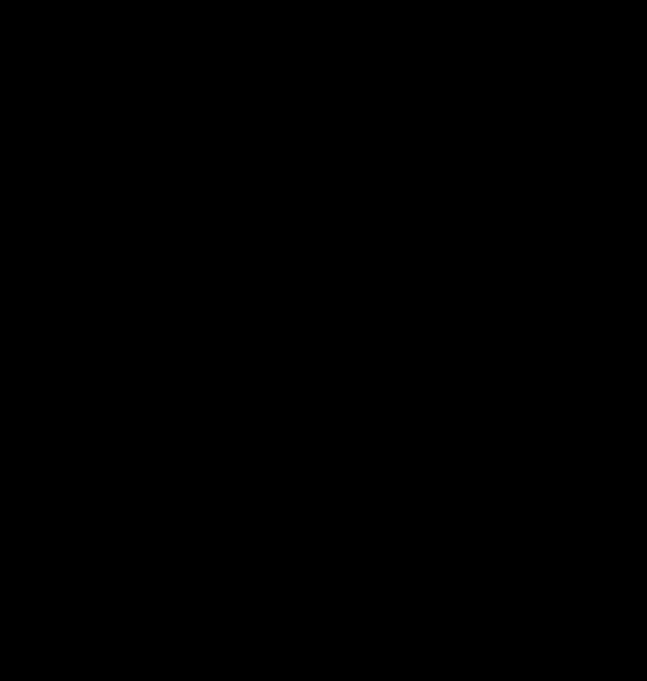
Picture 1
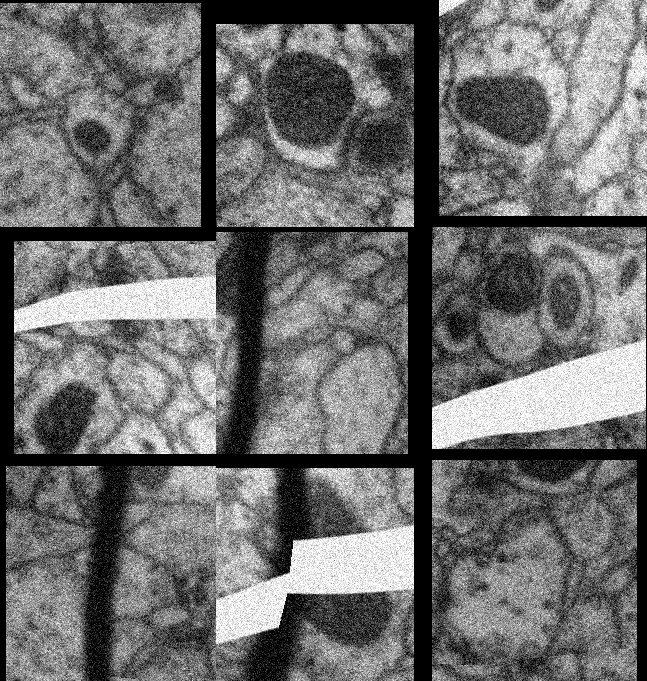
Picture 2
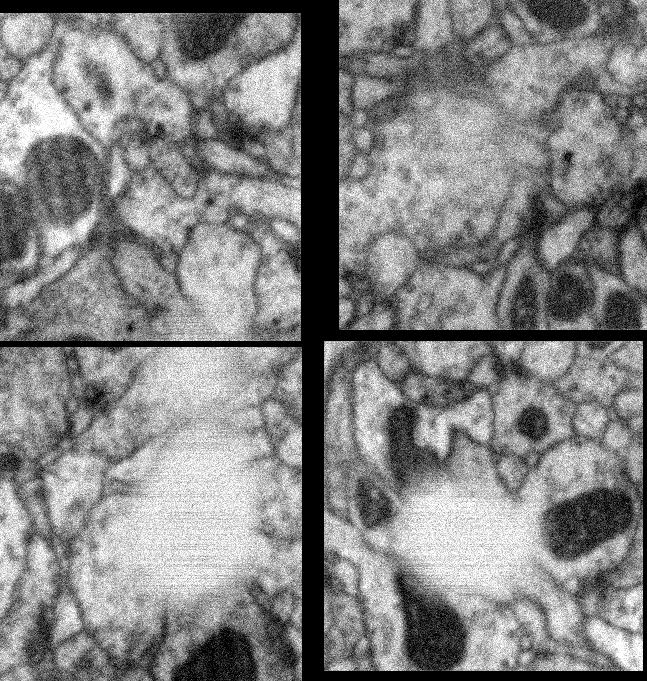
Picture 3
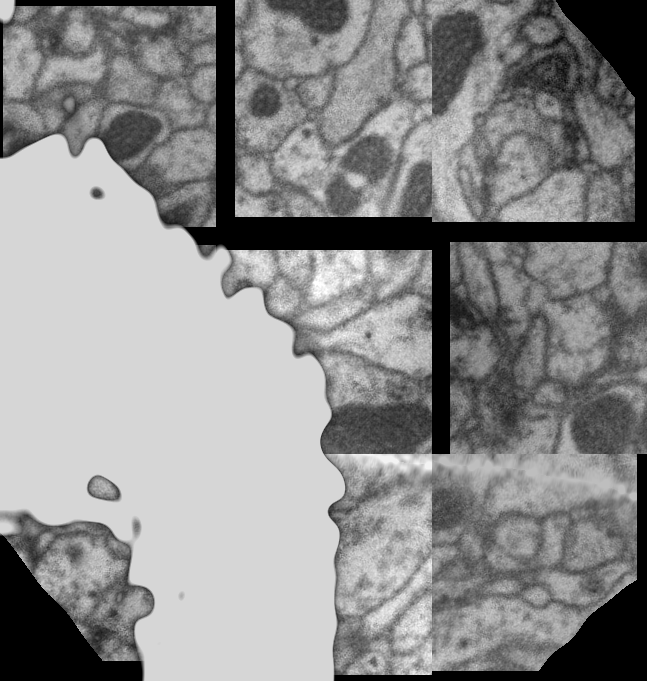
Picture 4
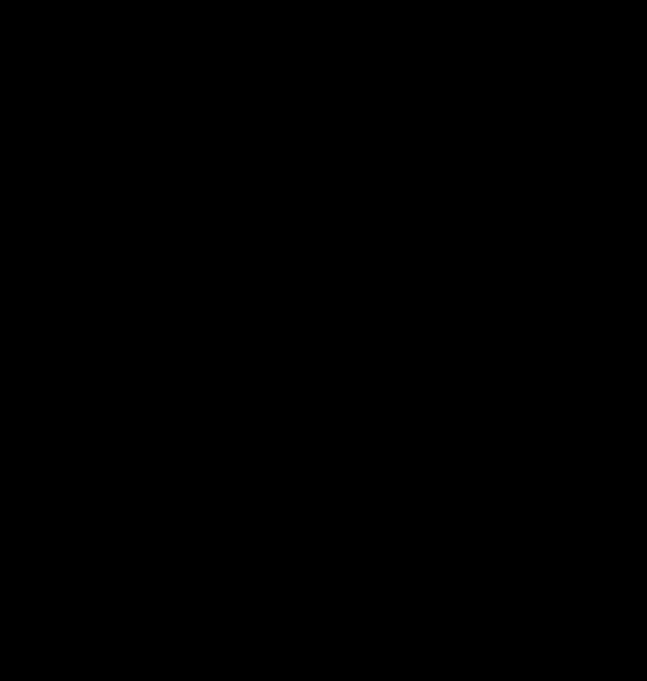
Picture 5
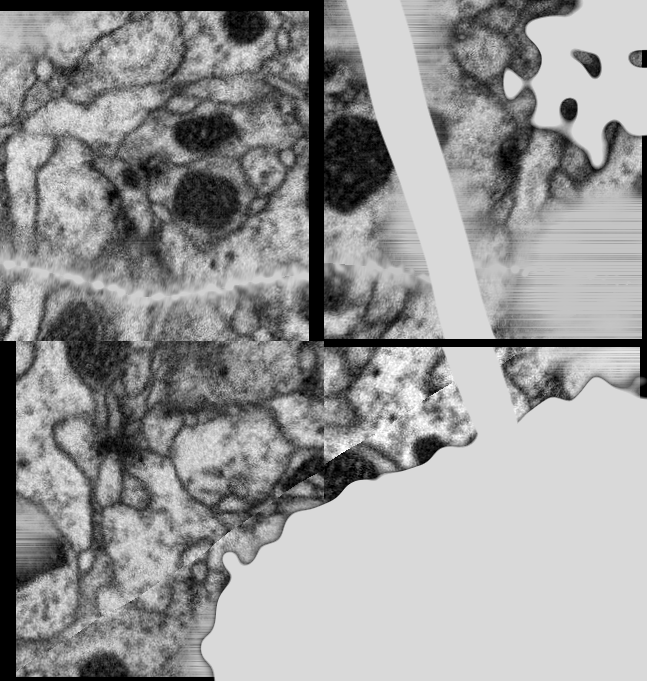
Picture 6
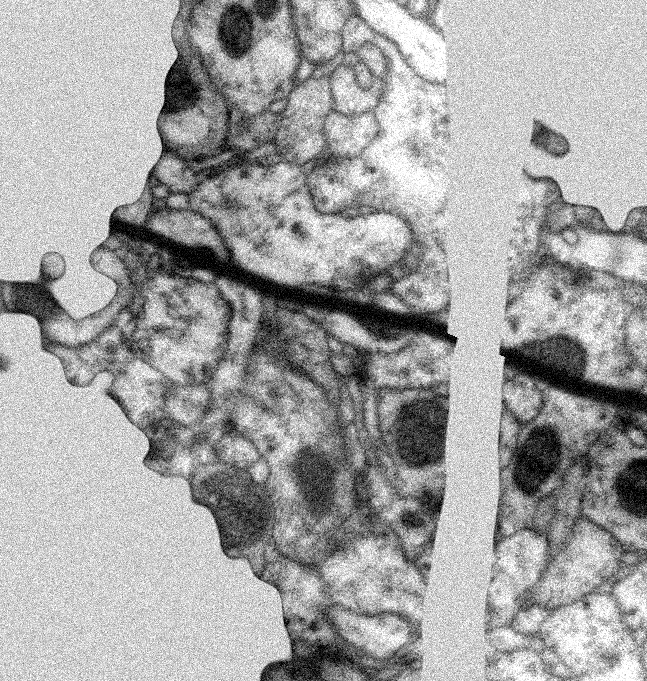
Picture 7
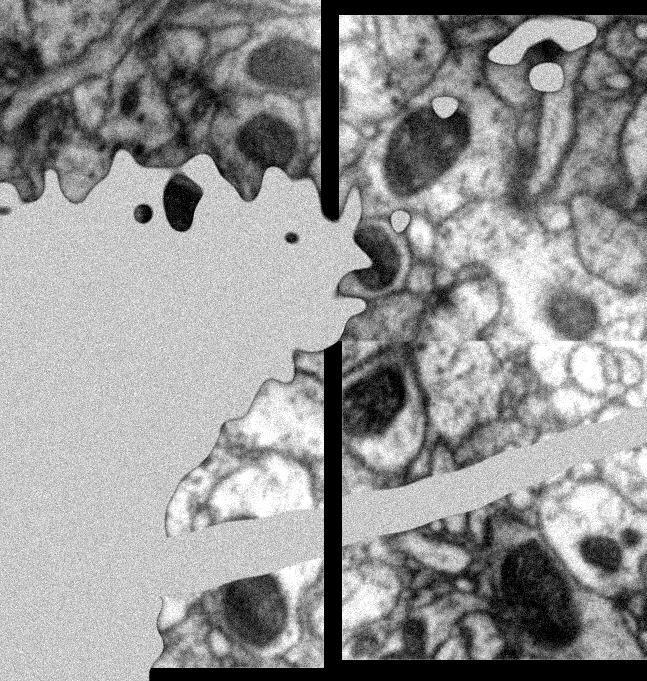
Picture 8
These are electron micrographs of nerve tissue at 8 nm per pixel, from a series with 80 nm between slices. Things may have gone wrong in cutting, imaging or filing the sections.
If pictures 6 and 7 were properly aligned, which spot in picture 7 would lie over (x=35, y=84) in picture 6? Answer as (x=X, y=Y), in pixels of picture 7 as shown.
(x=511, y=645)

